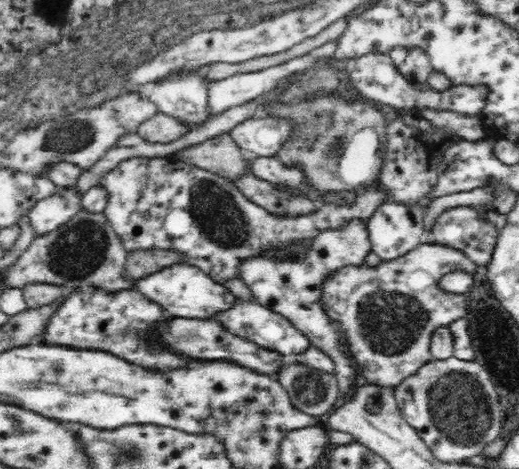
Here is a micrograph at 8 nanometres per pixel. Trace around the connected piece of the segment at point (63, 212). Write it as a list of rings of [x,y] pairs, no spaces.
[[[77,186],[58,187],[57,191],[39,200],[29,209],[28,216],[35,236],[49,234],[83,210]]]

